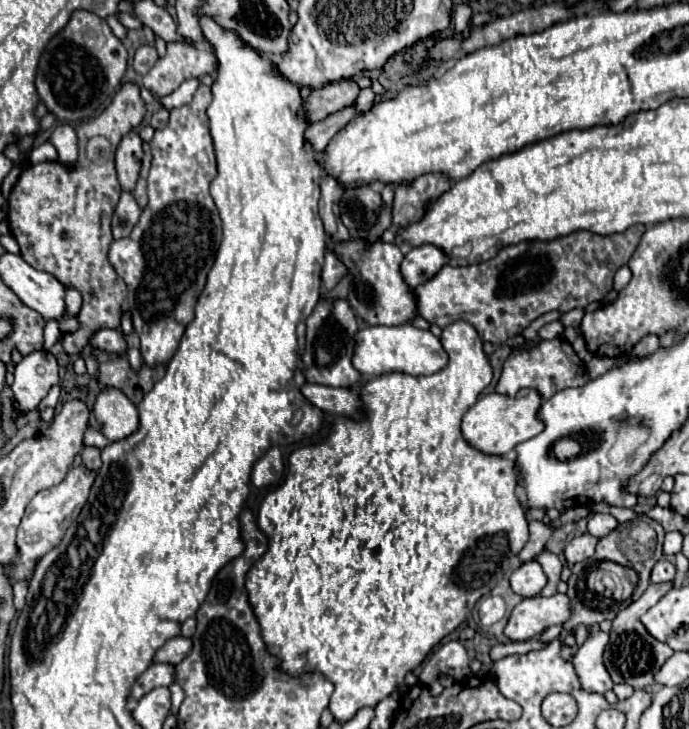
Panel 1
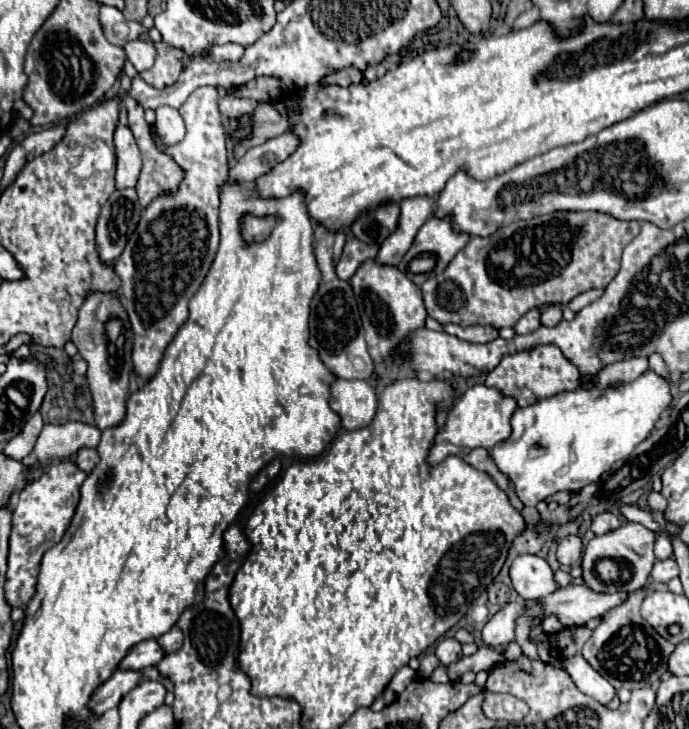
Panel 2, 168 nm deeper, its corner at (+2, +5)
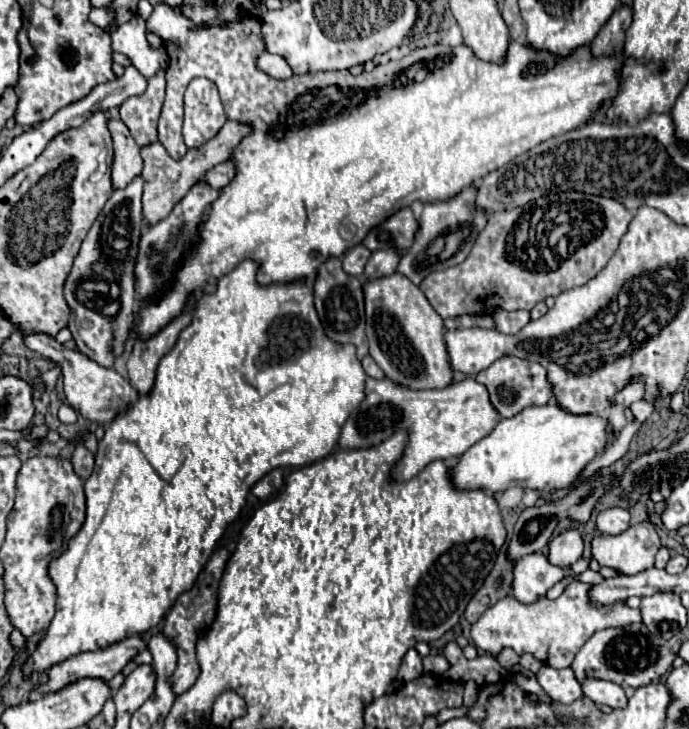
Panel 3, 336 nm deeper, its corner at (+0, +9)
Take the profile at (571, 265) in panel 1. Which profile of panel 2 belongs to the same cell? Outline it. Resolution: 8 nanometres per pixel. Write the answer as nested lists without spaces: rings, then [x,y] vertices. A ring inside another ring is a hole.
[[[556,210],[552,214],[534,216],[530,220],[516,220],[508,226],[498,228],[488,238],[472,236],[472,240],[456,254],[456,258],[448,264],[448,268],[434,278],[428,278],[422,284],[424,304],[430,318],[440,324],[484,324],[504,328],[514,326],[530,308],[544,304],[566,304],[574,296],[590,290],[590,288],[606,288],[610,280],[620,270],[620,256],[624,246],[638,236],[640,224],[618,220],[604,212],[580,210],[580,212],[564,212]]]

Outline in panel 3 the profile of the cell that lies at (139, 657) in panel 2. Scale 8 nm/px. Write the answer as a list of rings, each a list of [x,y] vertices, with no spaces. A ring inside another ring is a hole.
[[[130,636],[108,648],[72,656],[70,660],[48,670],[48,680],[44,684],[40,684],[40,690],[56,692],[56,690],[62,690],[64,686],[68,686],[70,682],[76,682],[78,678],[88,678],[88,676],[110,680],[118,672],[122,672],[122,668],[130,660],[134,660],[134,656],[138,652],[142,652],[146,648],[148,646],[140,636]]]

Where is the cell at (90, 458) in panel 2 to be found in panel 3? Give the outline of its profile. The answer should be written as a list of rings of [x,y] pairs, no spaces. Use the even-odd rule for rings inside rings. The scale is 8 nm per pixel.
[[[76,446],[74,456],[72,456],[72,464],[74,464],[76,474],[82,480],[86,480],[92,474],[92,470],[94,470],[94,454],[90,450],[86,450],[84,446]]]

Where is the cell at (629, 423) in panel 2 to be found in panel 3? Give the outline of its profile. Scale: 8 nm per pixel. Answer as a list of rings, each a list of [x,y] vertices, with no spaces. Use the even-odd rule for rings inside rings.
[[[556,400],[538,408],[524,408],[518,416],[504,418],[490,436],[476,442],[450,468],[456,488],[482,488],[486,492],[502,492],[512,486],[554,492],[570,486],[586,464],[596,458],[614,440],[606,432],[608,420],[598,414],[578,416],[564,412]]]

